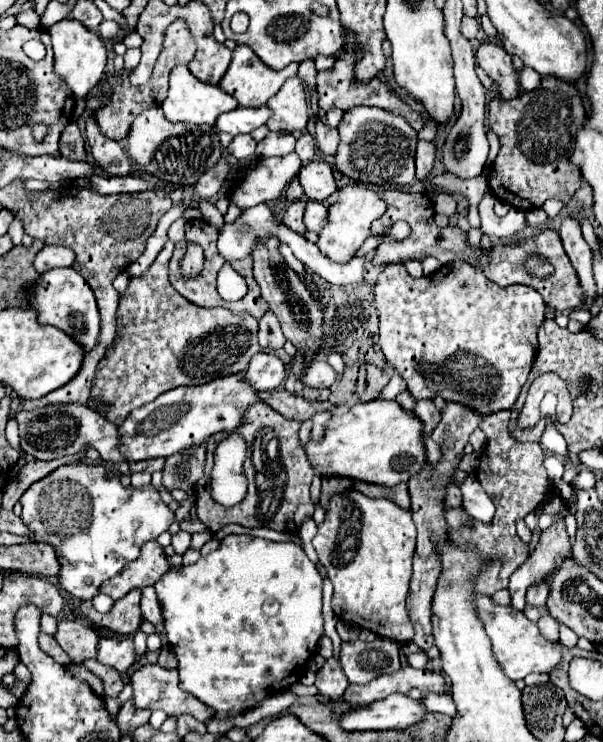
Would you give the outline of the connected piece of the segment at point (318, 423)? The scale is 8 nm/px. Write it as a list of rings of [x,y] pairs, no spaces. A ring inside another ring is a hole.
[[[319,412],[313,416],[313,430],[311,430],[313,440],[319,440],[319,436],[323,434],[323,424],[327,418],[331,418],[331,412]]]

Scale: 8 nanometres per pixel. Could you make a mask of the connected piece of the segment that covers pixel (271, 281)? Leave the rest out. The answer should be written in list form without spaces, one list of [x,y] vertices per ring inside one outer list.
[[[271,236],[265,242],[255,242],[253,246],[253,276],[261,288],[261,298],[269,304],[269,310],[277,316],[281,330],[287,340],[291,340],[297,348],[305,348],[305,366],[311,362],[311,356],[321,346],[321,324],[323,324],[323,312],[319,306],[319,300],[315,300],[305,284],[299,280],[299,276],[283,262],[279,254],[279,238]]]

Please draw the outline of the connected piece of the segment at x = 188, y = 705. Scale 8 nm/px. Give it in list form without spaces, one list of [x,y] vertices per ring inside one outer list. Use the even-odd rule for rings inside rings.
[[[157,664],[153,666],[143,666],[131,674],[131,686],[133,686],[133,700],[137,708],[149,708],[149,710],[163,710],[169,716],[181,716],[181,714],[191,714],[201,722],[207,722],[215,716],[215,710],[199,702],[195,696],[183,692],[179,688],[179,676],[177,670],[165,670]]]

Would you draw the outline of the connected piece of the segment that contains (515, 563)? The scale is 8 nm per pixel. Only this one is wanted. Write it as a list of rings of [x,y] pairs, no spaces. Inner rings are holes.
[[[495,412],[491,416],[485,416],[481,422],[481,430],[487,436],[487,446],[481,454],[479,468],[477,468],[477,480],[481,482],[487,496],[497,506],[493,524],[481,524],[477,520],[471,520],[463,508],[453,508],[445,512],[445,518],[449,522],[449,536],[453,544],[459,544],[463,548],[475,548],[483,560],[491,558],[493,564],[483,564],[483,570],[477,578],[477,592],[485,596],[493,596],[497,590],[507,588],[509,576],[529,558],[529,544],[521,542],[521,538],[515,532],[515,520],[521,516],[527,516],[529,512],[537,510],[537,506],[543,502],[543,496],[551,490],[549,478],[543,466],[545,452],[541,448],[535,448],[533,442],[519,442],[515,440],[509,430],[509,412]],[[465,520],[471,520],[473,526],[463,526]]]

